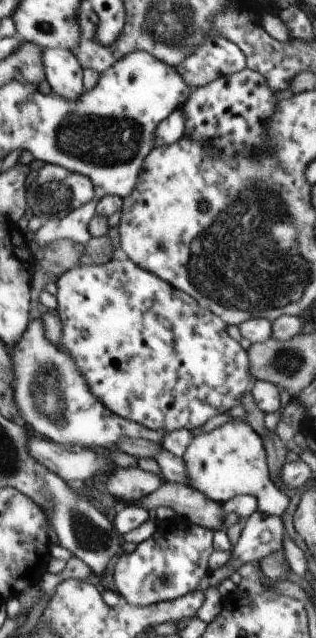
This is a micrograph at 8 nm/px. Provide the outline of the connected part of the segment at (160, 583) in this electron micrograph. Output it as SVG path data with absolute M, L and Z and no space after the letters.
M183 519L159 520L157 531L145 541L139 543L132 553L123 553L114 565L112 575L117 593L127 602L138 607L148 607L158 602L175 600L197 589L200 580L206 577L210 569L208 557L215 550L213 548L214 531L198 524L190 524Z

